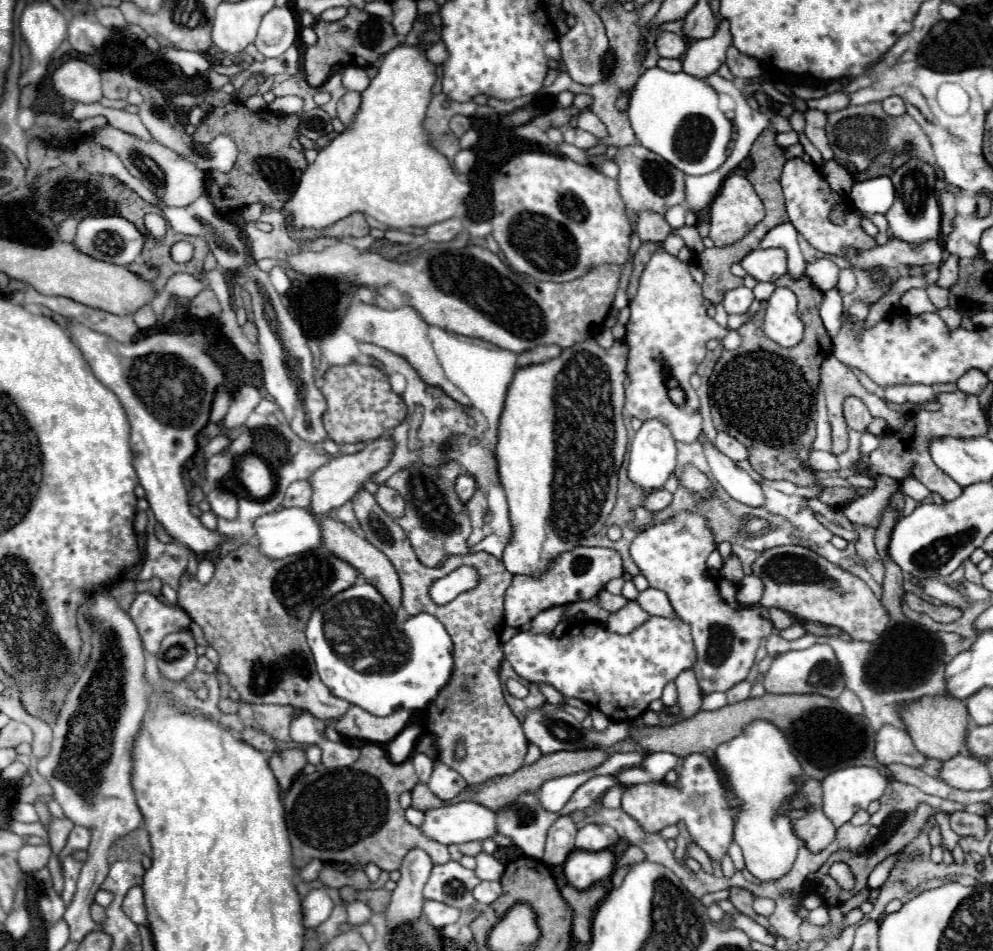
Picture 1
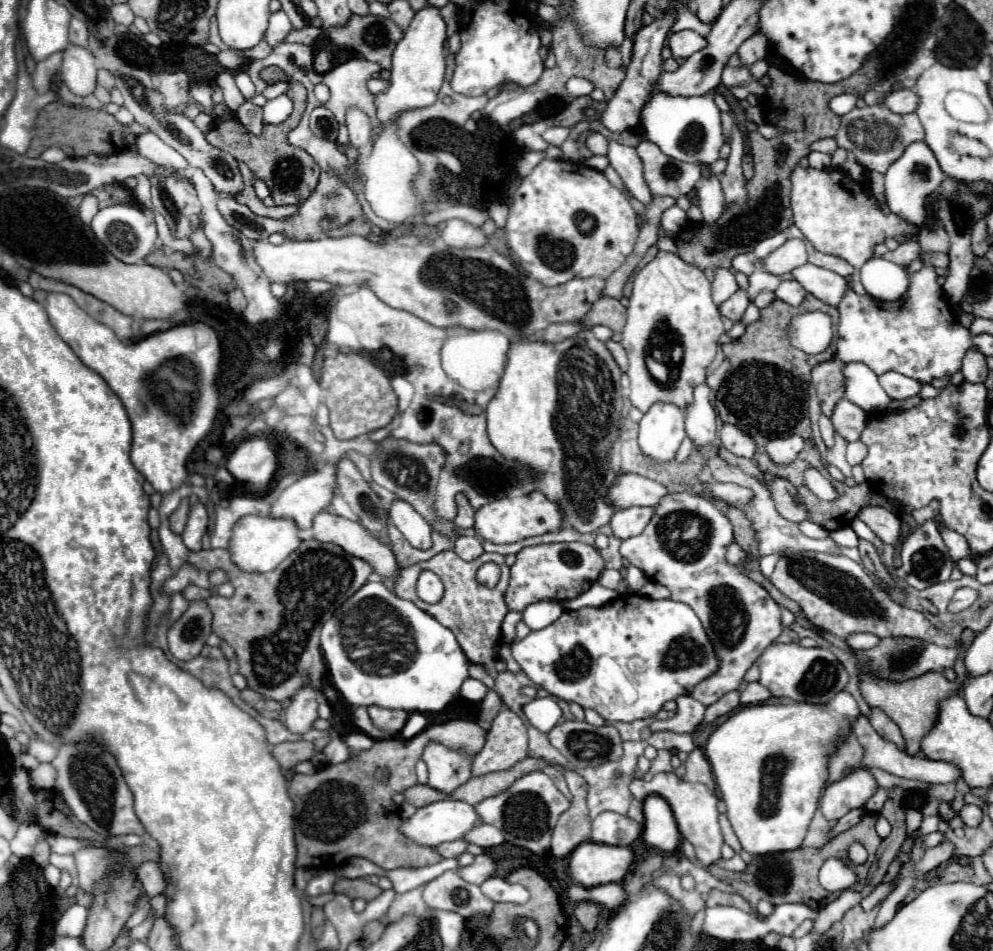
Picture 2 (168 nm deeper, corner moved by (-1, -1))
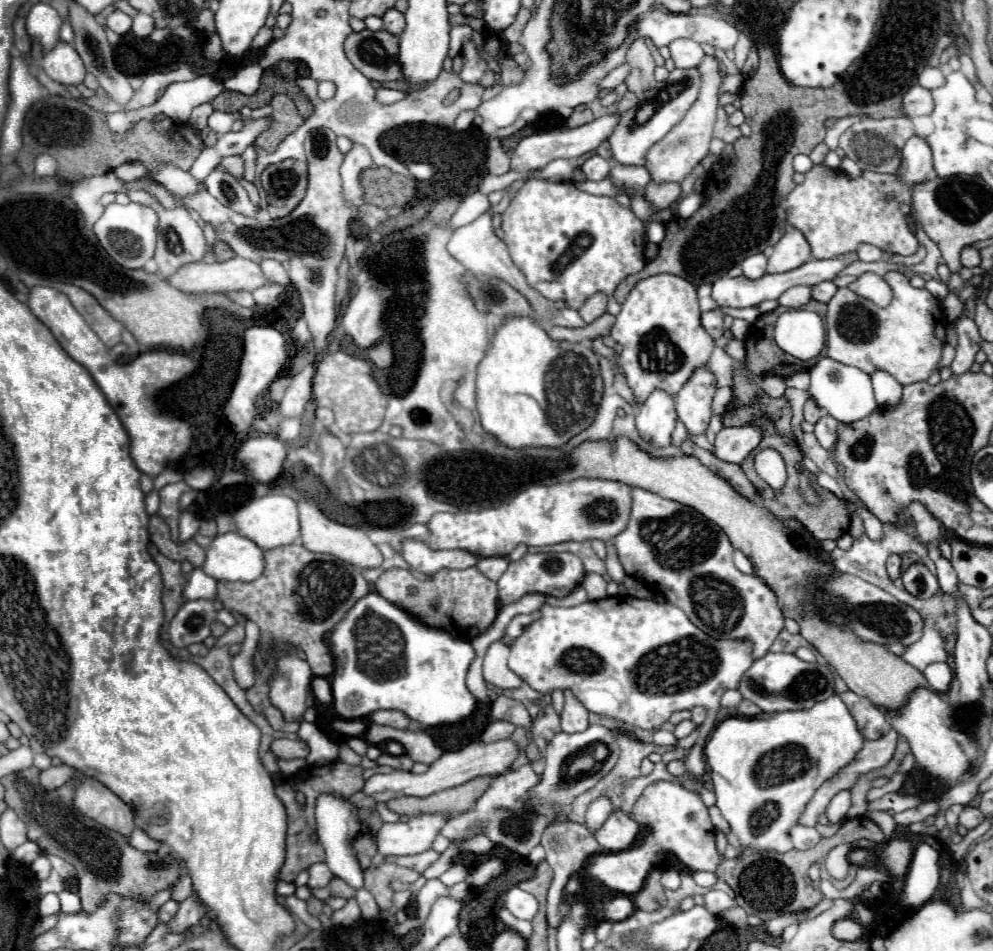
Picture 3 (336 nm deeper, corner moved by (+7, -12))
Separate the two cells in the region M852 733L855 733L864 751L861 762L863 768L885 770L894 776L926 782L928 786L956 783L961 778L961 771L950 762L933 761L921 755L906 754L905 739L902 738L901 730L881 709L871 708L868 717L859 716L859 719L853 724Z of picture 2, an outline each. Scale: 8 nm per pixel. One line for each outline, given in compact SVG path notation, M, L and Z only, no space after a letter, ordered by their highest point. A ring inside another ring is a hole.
M871 708L868 720L877 734L881 735L882 738L893 742L899 749L905 749L905 739L902 738L901 730L899 730L897 724L883 710Z
M859 716L859 719L853 724L852 733L855 733L864 751L861 762L863 768L885 770L885 772L894 774L894 776L926 782L928 786L931 784L956 783L961 778L961 771L950 762L933 761L921 755L910 756L910 754L906 754L904 749L899 749L896 744L885 740L885 738L877 734L866 716Z

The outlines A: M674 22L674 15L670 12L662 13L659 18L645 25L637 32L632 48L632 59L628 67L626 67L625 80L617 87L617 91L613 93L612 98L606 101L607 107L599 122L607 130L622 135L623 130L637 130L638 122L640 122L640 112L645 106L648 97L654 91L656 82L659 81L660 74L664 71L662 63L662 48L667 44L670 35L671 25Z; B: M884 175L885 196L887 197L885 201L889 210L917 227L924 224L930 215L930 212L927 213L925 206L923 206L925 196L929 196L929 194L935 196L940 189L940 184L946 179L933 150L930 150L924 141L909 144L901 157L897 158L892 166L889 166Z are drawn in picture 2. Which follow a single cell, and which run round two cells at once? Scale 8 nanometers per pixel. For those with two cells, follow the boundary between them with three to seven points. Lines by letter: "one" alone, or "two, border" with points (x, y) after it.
A: one
B: one

